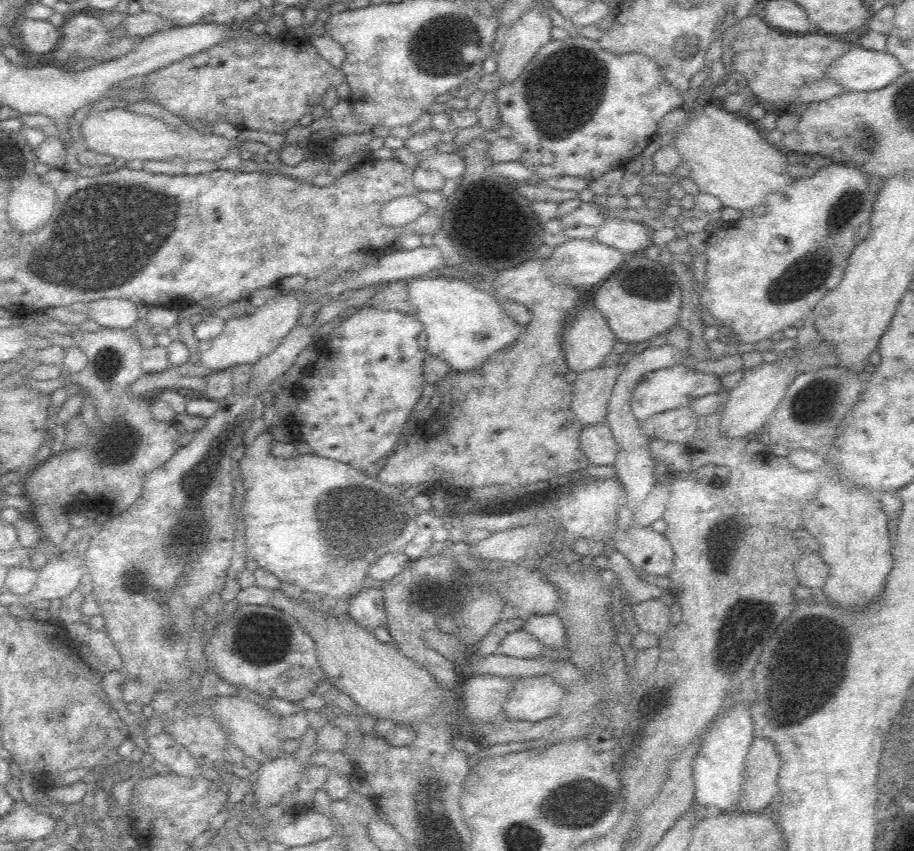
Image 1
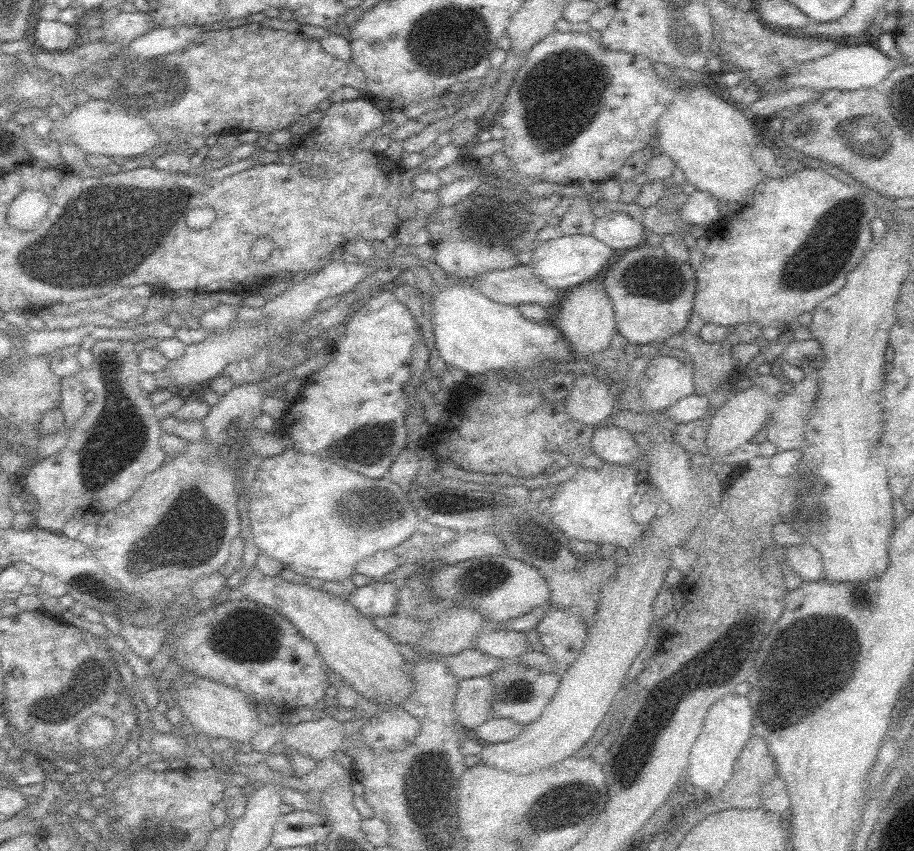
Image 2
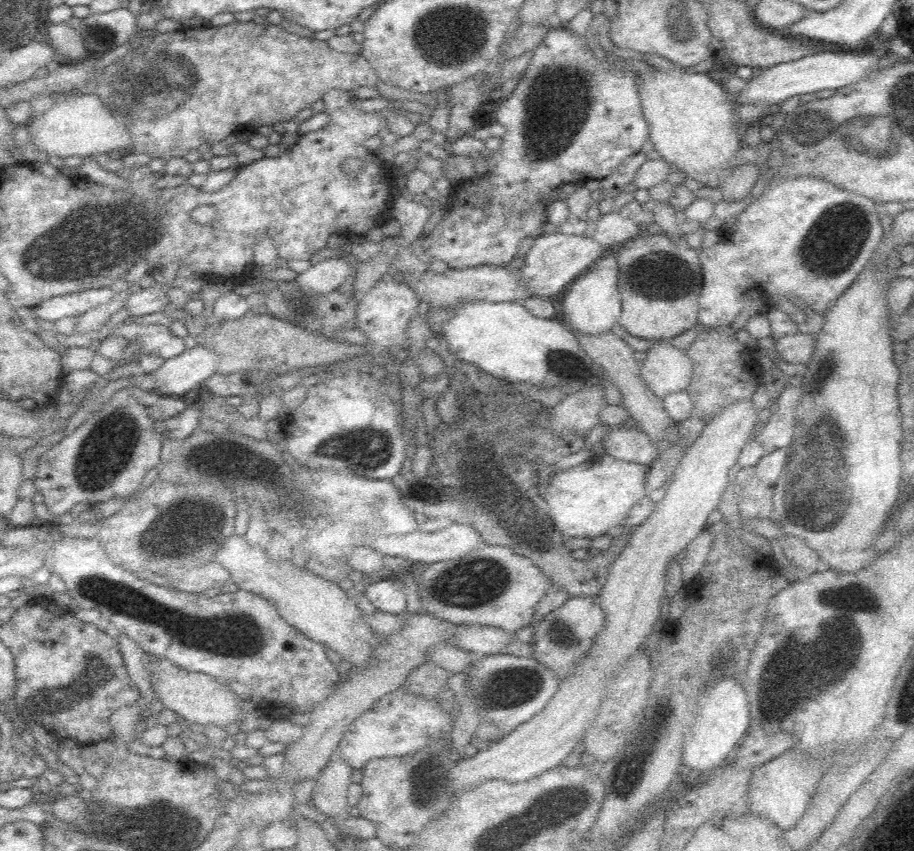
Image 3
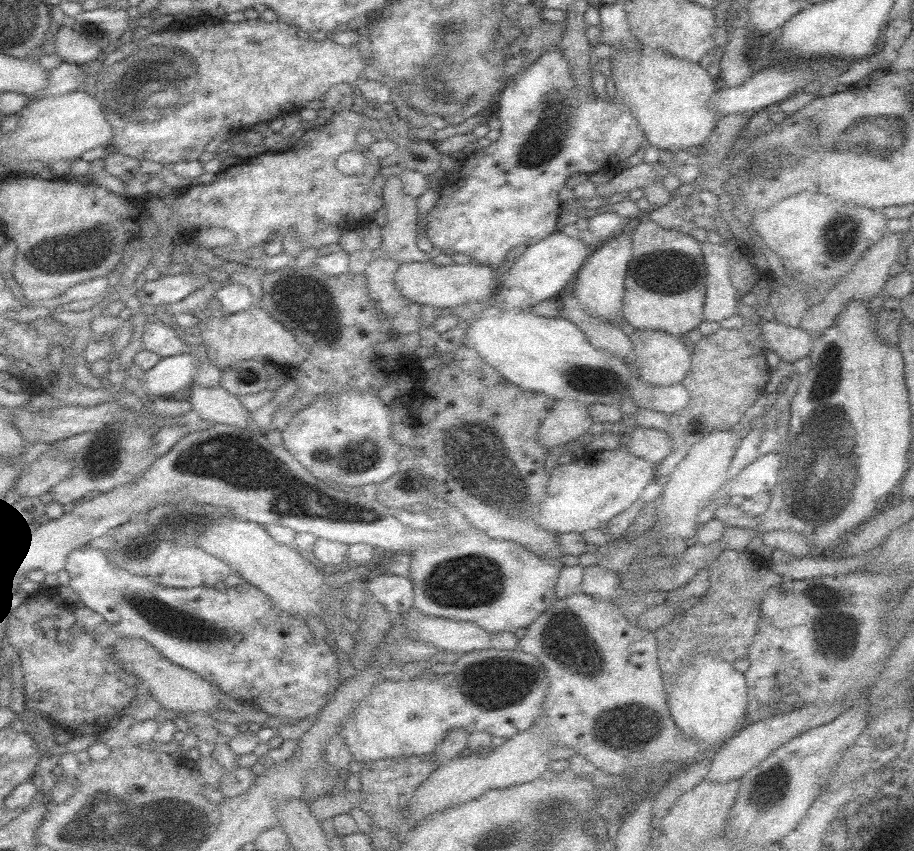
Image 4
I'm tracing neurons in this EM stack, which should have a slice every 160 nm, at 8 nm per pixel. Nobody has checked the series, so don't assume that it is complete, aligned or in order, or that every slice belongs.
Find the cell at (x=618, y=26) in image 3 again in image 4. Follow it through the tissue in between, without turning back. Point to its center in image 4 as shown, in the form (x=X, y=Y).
(x=659, y=15)

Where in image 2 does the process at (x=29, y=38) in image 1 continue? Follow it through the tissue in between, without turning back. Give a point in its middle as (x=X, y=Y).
(x=52, y=35)

